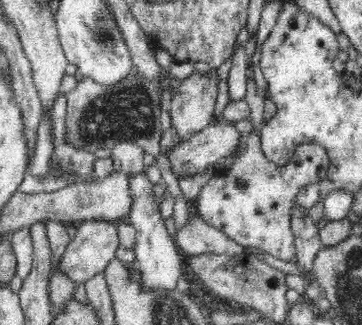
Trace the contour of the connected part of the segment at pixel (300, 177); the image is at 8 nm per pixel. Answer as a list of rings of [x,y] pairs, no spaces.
[[[259,131],[251,132],[247,139],[242,153],[234,155],[231,167],[218,171],[194,199],[199,216],[245,248],[257,247],[282,261],[290,261],[296,255],[291,223],[293,203],[304,187],[326,179],[330,158],[322,146],[310,141],[296,147],[290,163],[279,168],[264,156]]]

